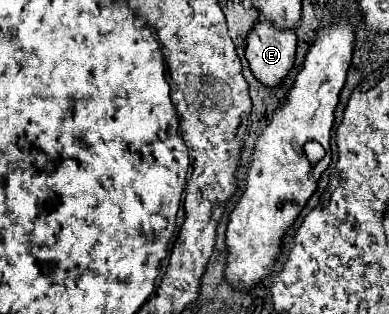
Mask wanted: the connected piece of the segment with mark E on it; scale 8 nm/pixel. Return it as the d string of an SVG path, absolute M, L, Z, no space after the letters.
M259 18L247 38L245 56L253 76L267 88L277 88L295 64L295 30L277 30Z

